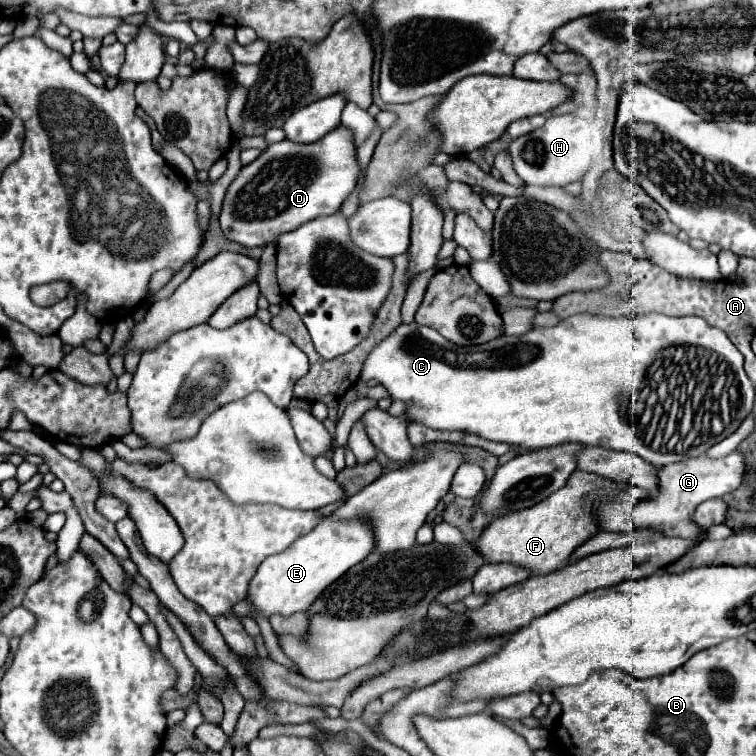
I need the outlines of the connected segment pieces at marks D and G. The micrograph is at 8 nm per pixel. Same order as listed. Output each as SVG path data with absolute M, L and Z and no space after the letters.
M342 124L318 142L310 142L310 144L298 144L292 140L276 142L268 146L252 164L244 166L236 176L236 180L230 184L220 214L222 232L228 240L234 240L248 248L266 246L270 242L276 242L278 234L296 230L304 222L310 222L310 218L336 214L344 204L344 200L354 192L358 178L360 178L360 166L356 160L354 136L350 128Z
M732 452L720 460L700 456L700 458L690 458L686 462L662 466L658 474L662 482L662 494L656 494L654 500L650 502L638 502L632 510L632 520L636 522L638 528L654 528L660 530L664 536L696 538L702 534L702 528L690 522L690 510L694 510L694 506L710 498L720 498L734 492L742 484L744 474L746 474L746 464L744 464L744 454L740 452Z

